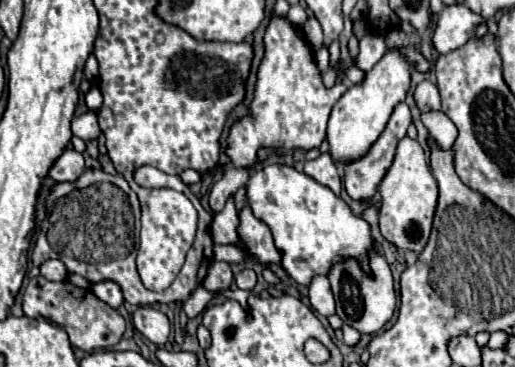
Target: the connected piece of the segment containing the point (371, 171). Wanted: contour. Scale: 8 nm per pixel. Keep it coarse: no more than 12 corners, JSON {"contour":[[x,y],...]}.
{"contour":[[394,108],[364,158],[346,164],[344,188],[354,200],[374,196],[406,136],[410,110]]}

